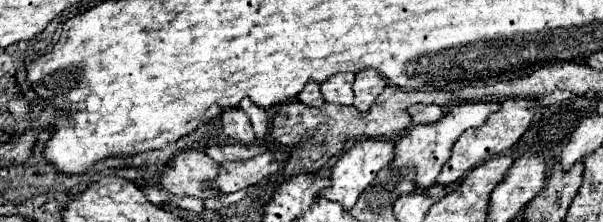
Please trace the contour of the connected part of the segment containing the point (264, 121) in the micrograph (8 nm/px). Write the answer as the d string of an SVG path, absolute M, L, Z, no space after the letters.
M244 97L244 99L240 101L240 109L248 113L256 137L258 137L258 139L264 139L264 137L268 135L268 113L266 113L264 109L260 109L256 103L252 103L248 97Z

